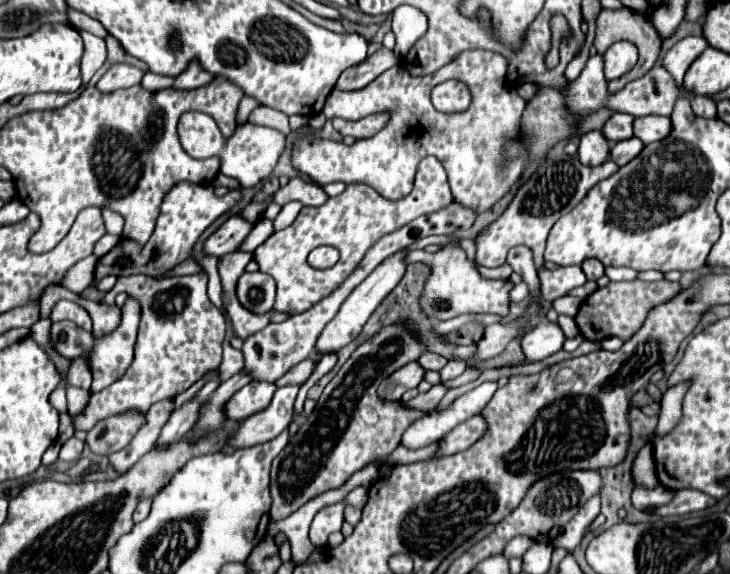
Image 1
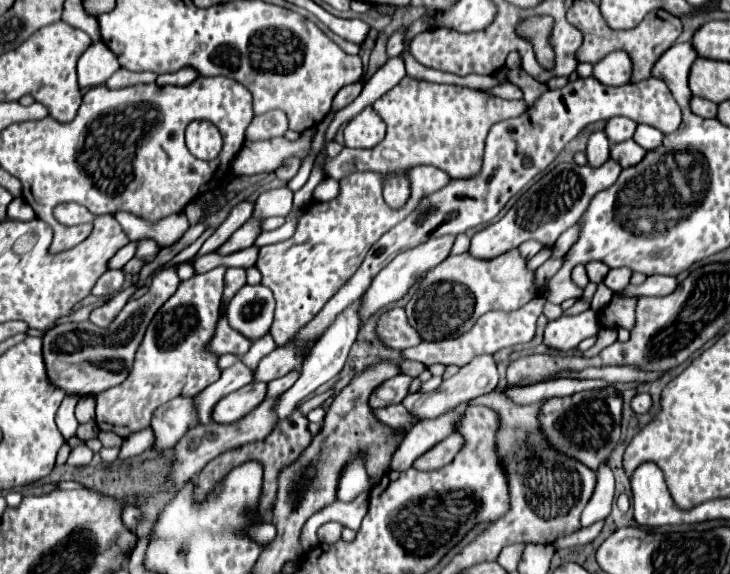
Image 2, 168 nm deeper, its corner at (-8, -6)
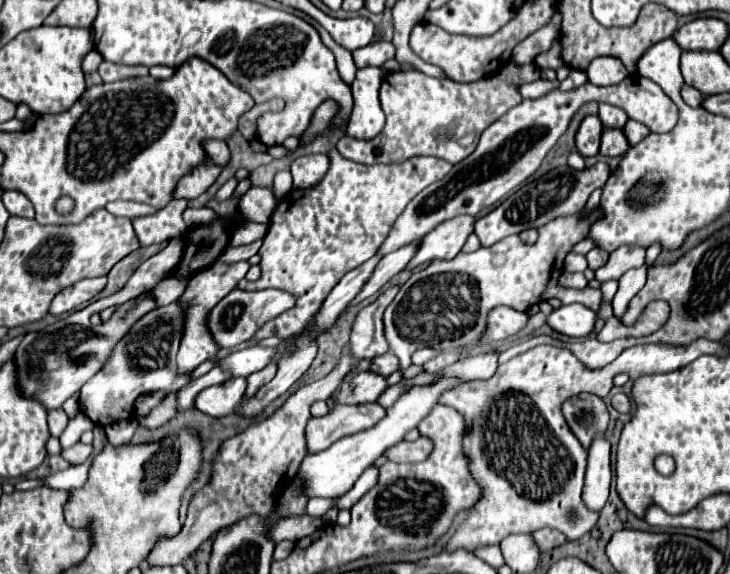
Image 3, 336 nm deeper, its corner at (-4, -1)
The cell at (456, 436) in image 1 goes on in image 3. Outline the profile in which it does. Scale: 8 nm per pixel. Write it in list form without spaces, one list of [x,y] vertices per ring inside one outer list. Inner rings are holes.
[[[420,437],[412,443],[400,441],[396,443],[396,447],[390,447],[384,455],[388,455],[388,459],[394,463],[418,463],[422,459],[428,459],[432,449],[434,449],[432,441],[428,437]]]

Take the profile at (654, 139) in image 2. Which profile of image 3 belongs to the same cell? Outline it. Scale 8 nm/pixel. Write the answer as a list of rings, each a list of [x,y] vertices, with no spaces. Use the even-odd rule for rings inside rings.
[[[628,121],[626,127],[624,127],[624,135],[628,137],[628,143],[630,143],[630,145],[640,143],[648,133],[650,133],[650,129],[648,129],[646,125],[638,123],[638,121]]]

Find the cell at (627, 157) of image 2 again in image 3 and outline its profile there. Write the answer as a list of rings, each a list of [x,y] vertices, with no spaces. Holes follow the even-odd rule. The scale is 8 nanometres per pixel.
[[[604,129],[602,143],[600,143],[600,155],[608,157],[620,157],[630,149],[626,135],[620,129]]]

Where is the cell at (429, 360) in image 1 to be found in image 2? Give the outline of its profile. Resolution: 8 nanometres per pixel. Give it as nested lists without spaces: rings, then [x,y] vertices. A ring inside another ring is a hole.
[[[412,360],[400,362],[400,372],[402,372],[402,374],[408,374],[408,376],[412,376],[412,378],[416,378],[422,370],[426,370],[424,364],[418,364],[418,362],[412,362]]]

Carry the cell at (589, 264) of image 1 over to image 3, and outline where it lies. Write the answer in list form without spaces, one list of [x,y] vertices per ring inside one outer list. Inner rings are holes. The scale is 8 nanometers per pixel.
[[[594,247],[594,249],[586,255],[586,259],[588,259],[588,267],[590,267],[592,271],[596,271],[600,265],[604,265],[604,263],[608,261],[608,253],[604,253],[604,251],[600,251],[598,247]]]

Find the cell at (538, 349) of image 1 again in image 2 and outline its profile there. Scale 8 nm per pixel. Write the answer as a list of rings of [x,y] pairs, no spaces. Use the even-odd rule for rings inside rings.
[[[586,310],[578,316],[560,316],[558,320],[548,322],[544,332],[544,344],[560,352],[574,350],[584,338],[598,334],[600,324],[596,316],[598,314],[594,310]]]

